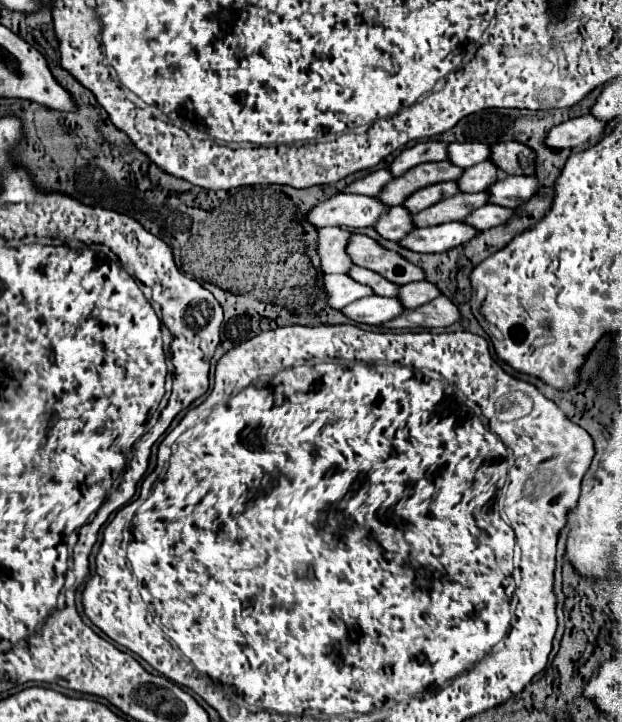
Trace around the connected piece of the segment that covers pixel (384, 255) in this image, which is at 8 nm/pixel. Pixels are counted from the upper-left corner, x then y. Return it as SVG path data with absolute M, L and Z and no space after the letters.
M354 234L348 244L348 254L352 256L354 264L362 268L372 268L374 272L382 274L384 278L396 284L408 284L416 280L424 280L426 274L420 266L408 262L398 252L380 246L370 236Z

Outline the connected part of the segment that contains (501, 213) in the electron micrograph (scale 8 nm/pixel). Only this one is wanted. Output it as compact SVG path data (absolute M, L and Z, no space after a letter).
M488 204L488 206L478 208L476 212L472 212L472 216L468 216L468 220L464 220L464 222L472 224L472 226L476 226L480 230L488 230L488 228L506 224L512 216L514 216L512 208L498 206L498 204Z

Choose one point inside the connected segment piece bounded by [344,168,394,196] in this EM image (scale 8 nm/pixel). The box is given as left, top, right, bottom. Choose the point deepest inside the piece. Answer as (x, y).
(370, 185)

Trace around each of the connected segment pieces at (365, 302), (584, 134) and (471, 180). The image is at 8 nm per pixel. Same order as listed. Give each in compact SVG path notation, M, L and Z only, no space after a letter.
M368 296L368 298L360 298L352 304L348 304L348 308L344 308L342 312L346 316L350 316L356 322L362 324L384 324L394 320L396 316L400 316L400 312L404 310L400 298L392 296Z
M588 114L588 116L580 116L580 118L572 118L564 124L558 124L556 128L552 128L548 132L546 144L550 148L562 150L562 148L574 148L574 146L582 146L590 140L598 140L604 130L606 130L606 120L596 120L596 116Z
M486 160L484 164L476 164L468 168L464 176L460 176L458 184L462 192L484 192L498 180L498 176L500 176L500 168L492 160Z

